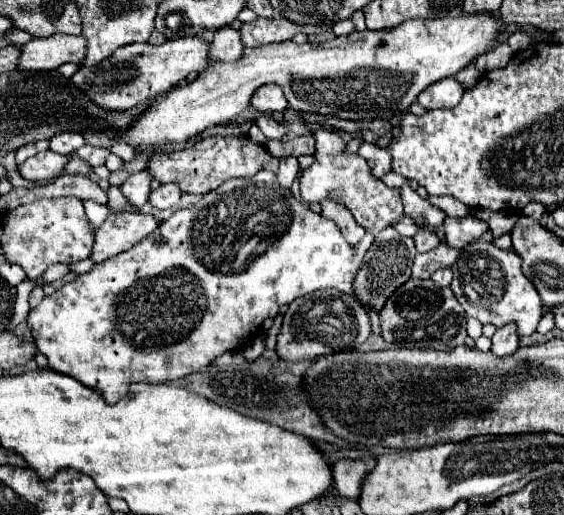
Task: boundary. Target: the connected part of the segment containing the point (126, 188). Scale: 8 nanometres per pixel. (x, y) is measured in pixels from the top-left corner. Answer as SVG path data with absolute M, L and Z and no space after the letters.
M143 169L143 171L135 173L135 175L129 175L129 179L121 185L121 193L125 195L125 199L131 205L135 205L137 209L147 203L147 195L151 191L149 179L151 179L151 173L147 169Z

